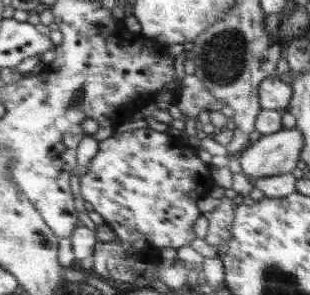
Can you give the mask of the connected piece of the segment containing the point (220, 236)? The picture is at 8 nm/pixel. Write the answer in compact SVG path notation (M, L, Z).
M223 196L219 198L219 206L214 211L207 213L208 229L205 243L211 246L223 245L230 237L230 224L234 219L235 203L233 199Z

